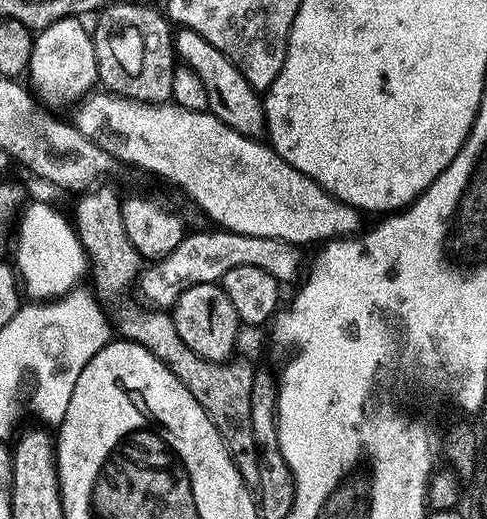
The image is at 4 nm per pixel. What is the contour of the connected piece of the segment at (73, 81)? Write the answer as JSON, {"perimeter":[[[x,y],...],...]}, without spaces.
{"perimeter":[[[66,17],[34,34],[29,78],[35,84],[34,92],[40,98],[43,96],[48,106],[74,106],[96,88],[99,72],[95,58],[95,39],[88,26],[86,29],[81,22],[79,17]]]}

